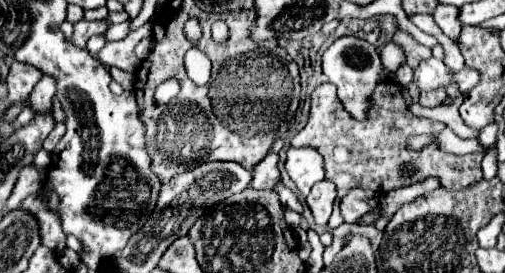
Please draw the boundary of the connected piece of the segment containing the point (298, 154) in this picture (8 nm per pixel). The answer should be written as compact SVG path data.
M290 147L286 159L286 171L304 197L310 193L312 185L322 181L326 175L324 159L314 147L304 147L304 149Z

